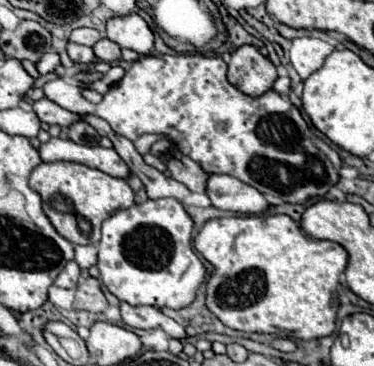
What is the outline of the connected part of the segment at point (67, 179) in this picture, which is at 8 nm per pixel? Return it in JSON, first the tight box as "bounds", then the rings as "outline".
{"bounds":[29,162,133,244],"outline":[[[45,162],[39,164],[29,178],[29,186],[41,194],[43,212],[55,230],[71,244],[97,244],[101,238],[101,224],[119,208],[131,208],[133,190],[127,180],[111,178],[109,174],[77,162]]]}

